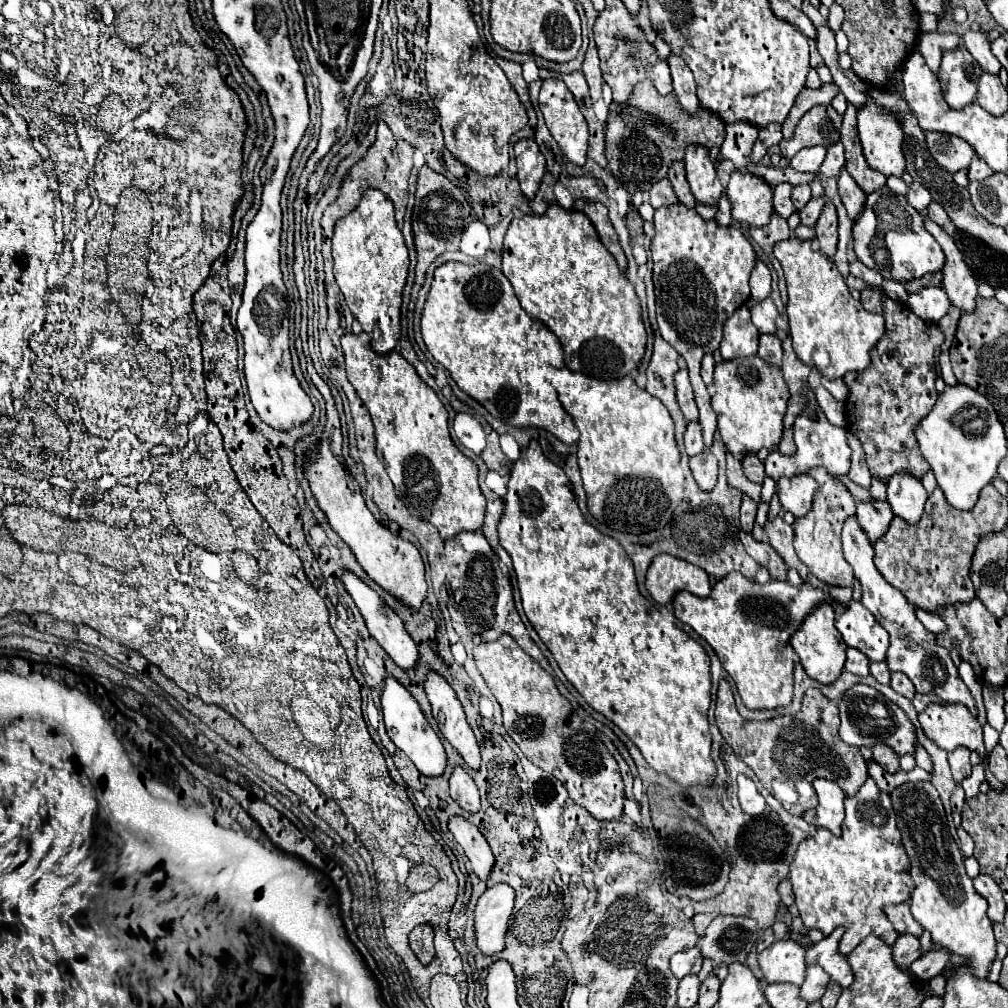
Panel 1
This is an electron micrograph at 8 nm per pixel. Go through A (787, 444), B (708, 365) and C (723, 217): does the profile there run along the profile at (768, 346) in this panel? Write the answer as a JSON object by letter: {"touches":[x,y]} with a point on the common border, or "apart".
{"A":"apart","B":"apart","C":"apart"}

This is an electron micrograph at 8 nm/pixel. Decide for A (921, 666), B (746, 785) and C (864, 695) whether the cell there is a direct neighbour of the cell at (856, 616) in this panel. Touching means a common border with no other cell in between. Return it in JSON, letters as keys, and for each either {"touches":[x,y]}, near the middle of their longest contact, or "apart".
{"A":{"touches":[881,627]},"B":"apart","C":"apart"}

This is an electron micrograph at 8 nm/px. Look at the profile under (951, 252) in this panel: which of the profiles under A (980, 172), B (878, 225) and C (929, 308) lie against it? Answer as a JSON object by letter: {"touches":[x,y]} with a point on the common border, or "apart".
{"A":"apart","B":{"touches":[936,242]},"C":{"touches":[946,295]}}

